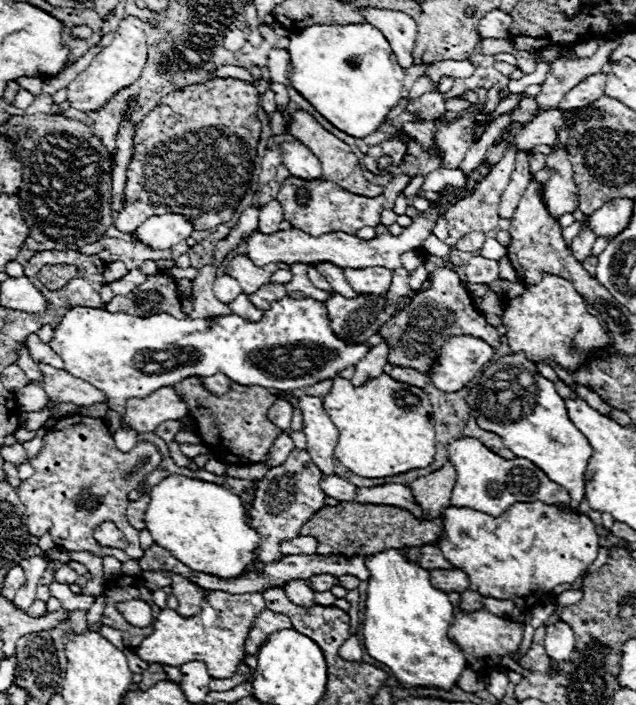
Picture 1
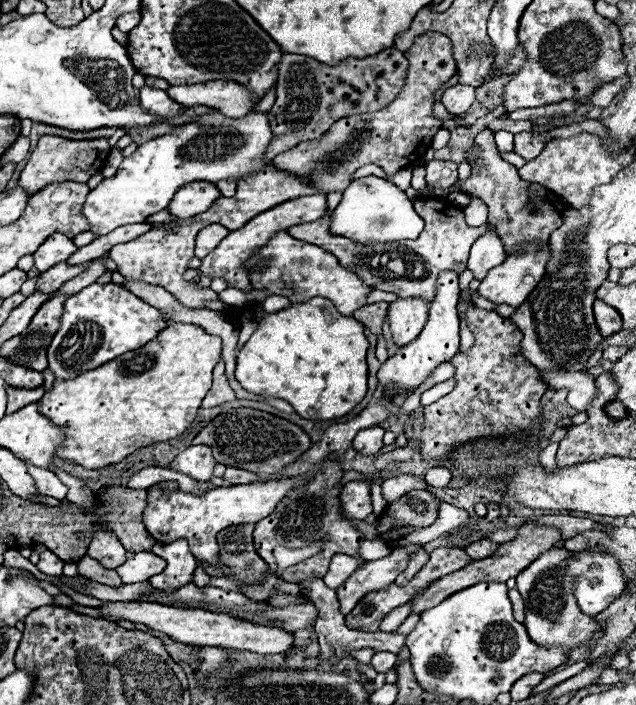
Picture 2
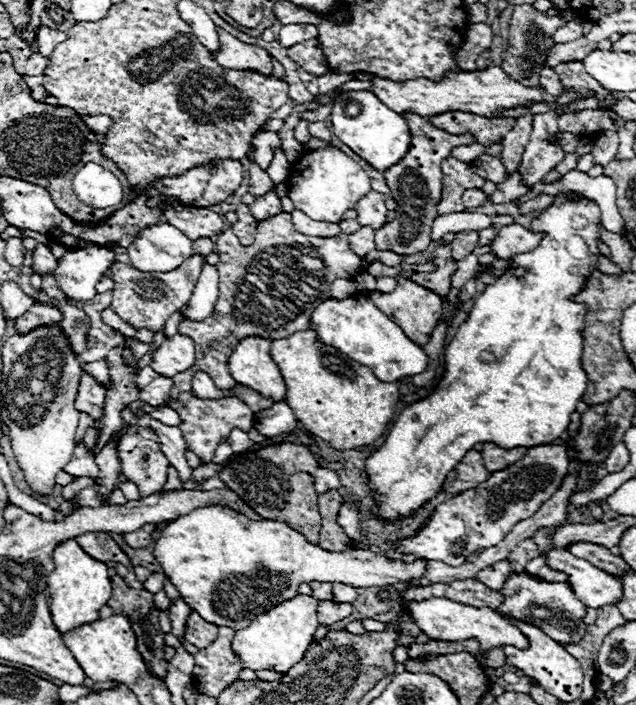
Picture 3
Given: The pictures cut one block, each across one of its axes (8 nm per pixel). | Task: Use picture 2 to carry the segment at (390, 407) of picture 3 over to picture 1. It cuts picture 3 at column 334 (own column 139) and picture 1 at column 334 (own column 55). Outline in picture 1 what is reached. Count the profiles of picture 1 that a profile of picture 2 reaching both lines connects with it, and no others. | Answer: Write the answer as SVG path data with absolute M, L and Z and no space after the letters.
M382 374L360 388L336 378L328 396L322 398L326 414L334 420L340 440L336 458L362 478L386 478L408 470L426 468L434 462L436 432L430 418L432 404L422 388L402 384Z

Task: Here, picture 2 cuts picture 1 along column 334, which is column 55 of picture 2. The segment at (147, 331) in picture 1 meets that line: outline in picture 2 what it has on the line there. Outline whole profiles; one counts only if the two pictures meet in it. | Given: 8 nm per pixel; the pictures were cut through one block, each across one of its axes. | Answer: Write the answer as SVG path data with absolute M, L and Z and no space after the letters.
M94 282L66 300L62 326L48 348L50 370L56 374L56 378L72 378L84 374L122 356L124 352L142 348L166 326L168 322L160 318L156 308L136 298L124 286Z

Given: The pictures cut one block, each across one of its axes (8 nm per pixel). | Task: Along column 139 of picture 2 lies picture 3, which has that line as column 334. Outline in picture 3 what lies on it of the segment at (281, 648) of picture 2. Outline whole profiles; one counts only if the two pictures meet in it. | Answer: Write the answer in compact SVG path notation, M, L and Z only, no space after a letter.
M318 602L318 622L324 626L330 626L338 620L344 620L352 614L352 604L340 604L340 602Z

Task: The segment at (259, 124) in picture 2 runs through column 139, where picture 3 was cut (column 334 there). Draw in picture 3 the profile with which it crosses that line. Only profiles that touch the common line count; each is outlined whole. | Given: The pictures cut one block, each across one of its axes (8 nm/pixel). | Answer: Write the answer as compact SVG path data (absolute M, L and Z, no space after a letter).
M336 146L312 150L304 154L298 162L294 162L286 186L288 186L288 198L294 202L296 210L304 212L312 220L334 222L334 224L338 224L344 212L352 210L356 202L372 190L366 172Z

